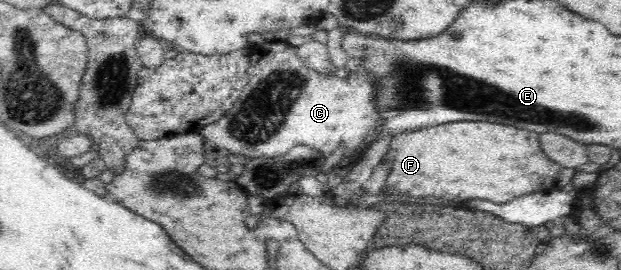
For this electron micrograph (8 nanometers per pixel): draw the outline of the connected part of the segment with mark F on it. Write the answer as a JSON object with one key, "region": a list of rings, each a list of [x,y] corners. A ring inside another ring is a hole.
{"region":[[[448,122],[442,126],[430,126],[414,132],[402,132],[390,141],[388,152],[384,156],[389,162],[390,173],[386,187],[393,192],[411,197],[448,198],[448,200],[490,200],[504,204],[514,200],[520,194],[550,192],[556,189],[560,166],[548,158],[538,144],[538,134],[520,130],[514,126],[494,124],[494,122]]]}

